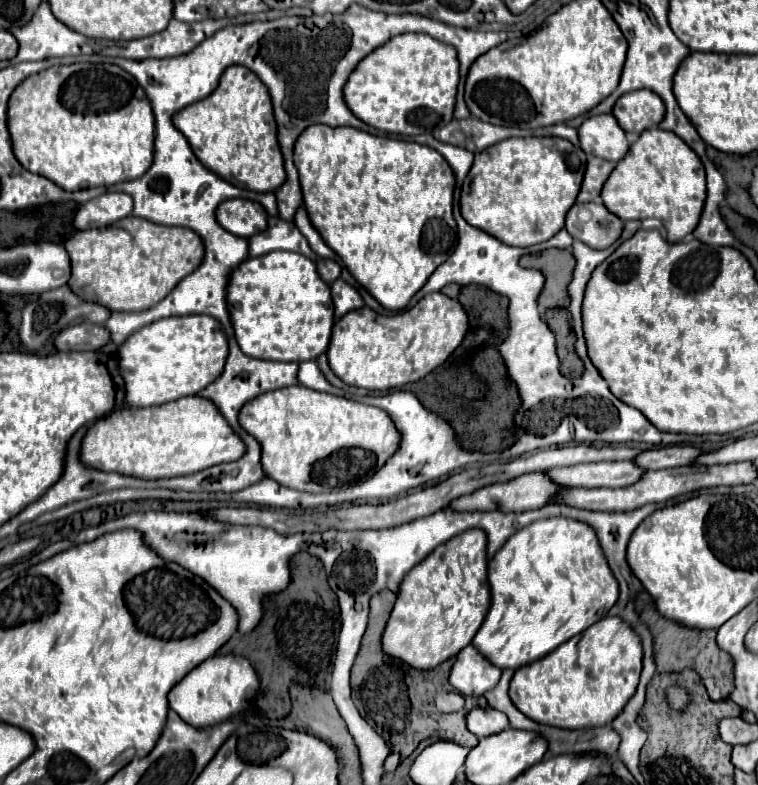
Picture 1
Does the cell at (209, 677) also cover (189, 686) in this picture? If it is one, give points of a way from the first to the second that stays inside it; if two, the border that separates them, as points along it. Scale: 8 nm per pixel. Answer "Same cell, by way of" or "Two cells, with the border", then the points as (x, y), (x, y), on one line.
Same cell, by way of (199, 679)

